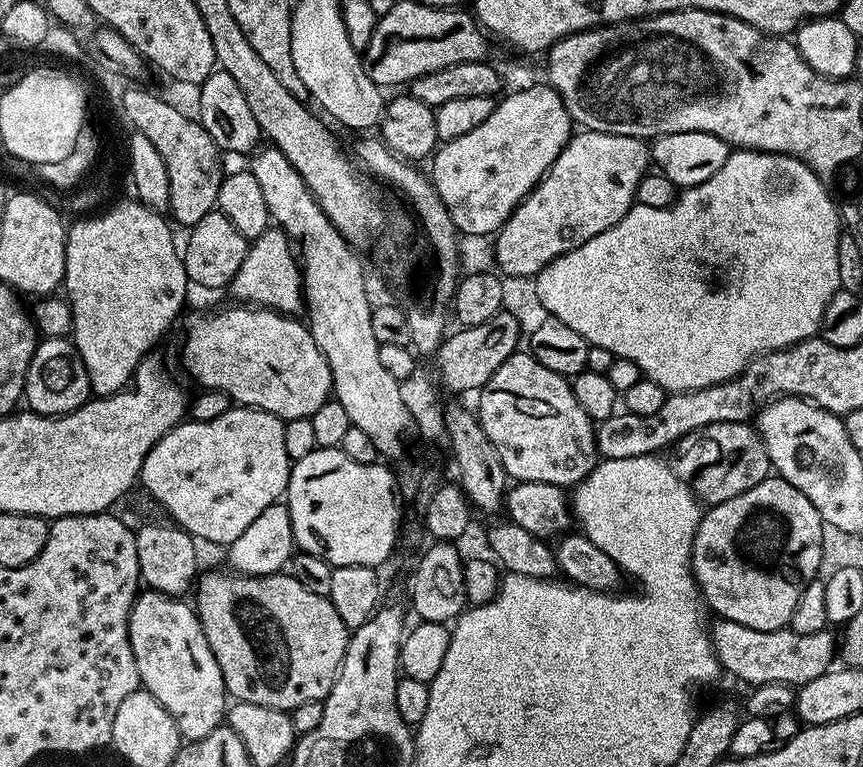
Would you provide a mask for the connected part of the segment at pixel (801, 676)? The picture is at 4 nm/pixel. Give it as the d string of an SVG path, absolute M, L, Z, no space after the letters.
M719 618L713 619L713 624L710 624L710 635L712 638L712 649L716 651L716 661L720 664L721 669L725 673L729 672L732 676L737 676L740 680L745 680L748 686L755 686L758 684L786 684L789 686L799 686L806 682L814 682L814 678L818 678L823 672L829 671L833 667L834 661L838 656L838 640L831 636L831 631L825 630L822 632L815 632L814 634L798 634L791 626L785 626L778 630L750 630L750 626L742 626L738 622L730 622L729 620L722 620Z

